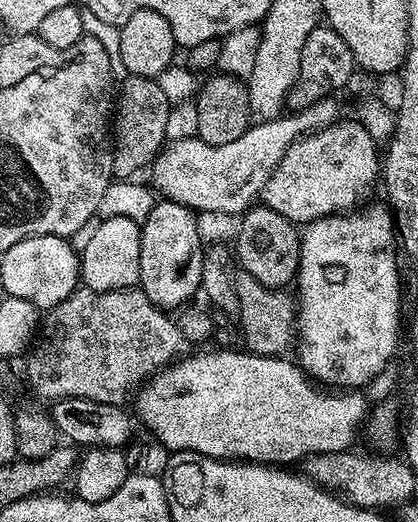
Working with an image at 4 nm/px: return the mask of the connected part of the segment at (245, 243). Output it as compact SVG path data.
M263 202L250 207L239 221L235 237L235 260L240 271L253 276L267 288L288 289L294 283L301 257L301 232L298 225L283 218L283 214L275 214L275 210Z

